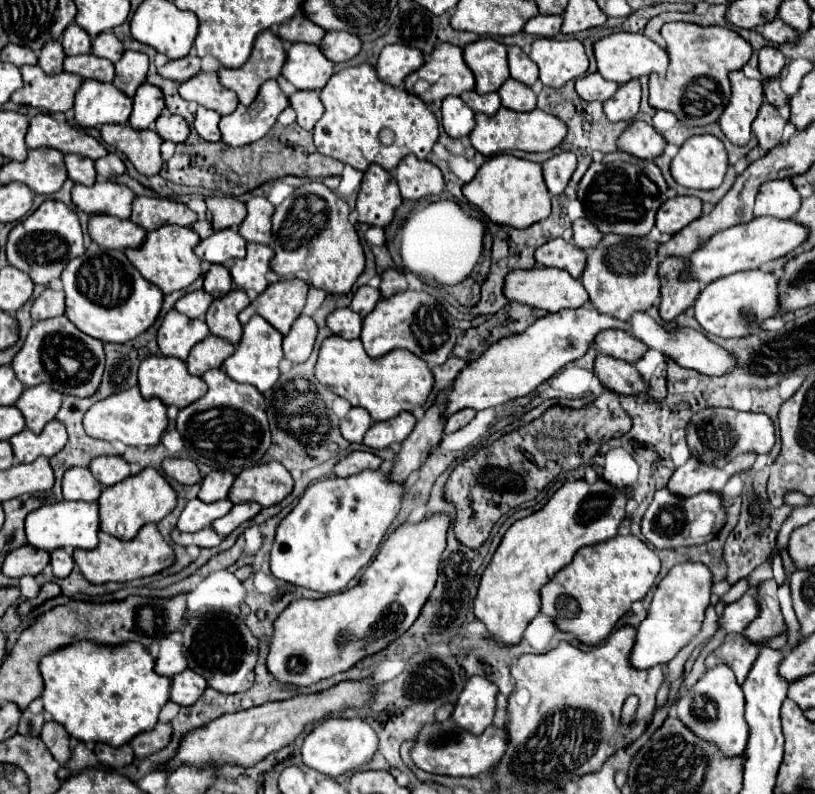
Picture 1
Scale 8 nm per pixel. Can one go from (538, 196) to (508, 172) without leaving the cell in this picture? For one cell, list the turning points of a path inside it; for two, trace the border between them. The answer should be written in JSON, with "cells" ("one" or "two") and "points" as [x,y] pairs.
{"cells":"one","points":[[525,185]]}

